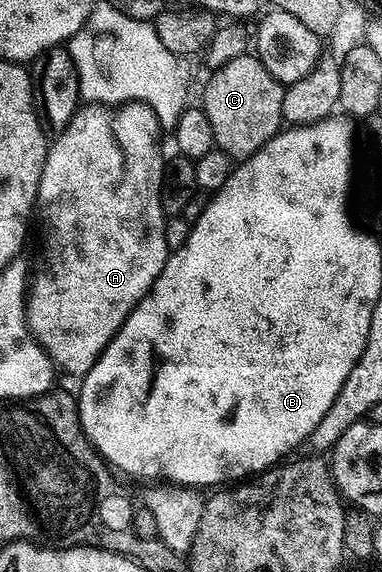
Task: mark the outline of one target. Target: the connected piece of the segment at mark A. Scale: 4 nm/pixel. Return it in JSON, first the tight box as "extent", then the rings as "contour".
{"extent":[27,103,169,378],"contour":[[[126,103],[118,107],[110,116],[107,110],[91,110],[88,116],[76,115],[74,120],[65,126],[60,136],[50,141],[45,158],[45,166],[41,170],[39,179],[39,195],[37,197],[37,212],[43,215],[44,234],[43,252],[47,255],[47,272],[51,276],[39,276],[32,281],[27,299],[27,324],[31,327],[35,339],[39,341],[51,357],[56,369],[68,372],[71,376],[82,378],[95,365],[97,358],[107,349],[107,343],[119,332],[119,328],[127,320],[127,316],[139,305],[141,298],[157,282],[161,270],[165,266],[169,255],[169,249],[165,242],[165,226],[167,220],[161,206],[161,194],[163,193],[163,177],[165,175],[165,159],[159,149],[159,134],[161,127],[157,116],[146,104]]]}

